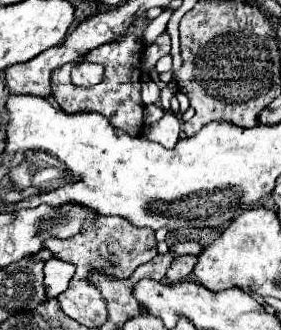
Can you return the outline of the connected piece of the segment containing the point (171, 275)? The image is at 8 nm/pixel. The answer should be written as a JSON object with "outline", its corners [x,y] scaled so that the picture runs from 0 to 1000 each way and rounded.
{"outline":[[[648,773],[648,779],[626,779],[626,785],[612,791],[612,803],[598,809],[591,845],[598,845],[605,858],[633,858],[633,852],[662,845],[662,839],[683,827],[698,791],[705,791],[705,779],[690,779],[690,773]]]}

